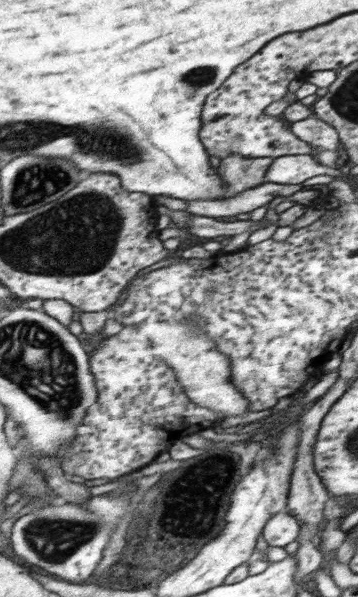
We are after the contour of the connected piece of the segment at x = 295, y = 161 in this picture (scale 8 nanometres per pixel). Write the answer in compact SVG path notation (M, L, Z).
M312 154L287 155L273 158L265 170L265 182L273 184L299 184L311 176L327 174L334 179L342 175L337 167L321 165Z

